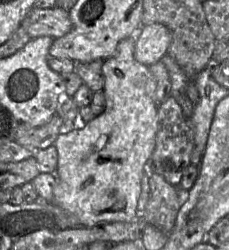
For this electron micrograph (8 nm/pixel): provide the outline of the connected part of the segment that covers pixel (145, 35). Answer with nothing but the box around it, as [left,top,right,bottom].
[134,23,172,66]

